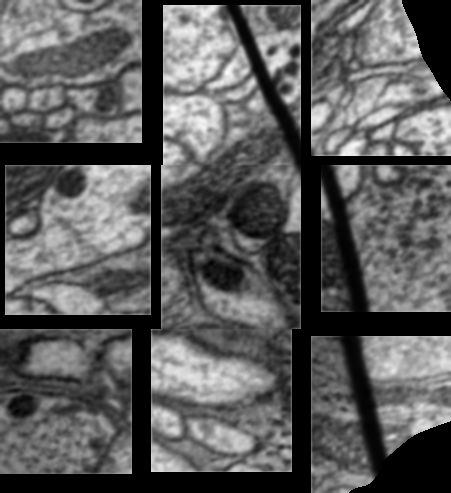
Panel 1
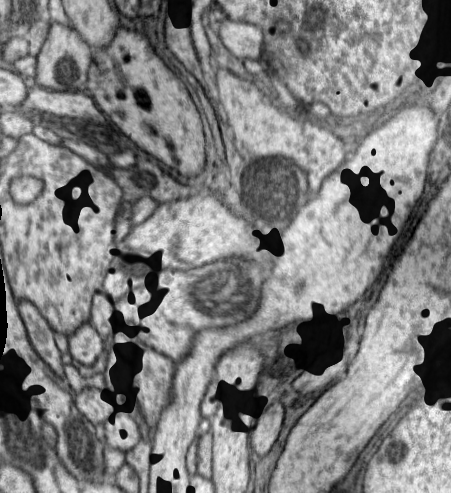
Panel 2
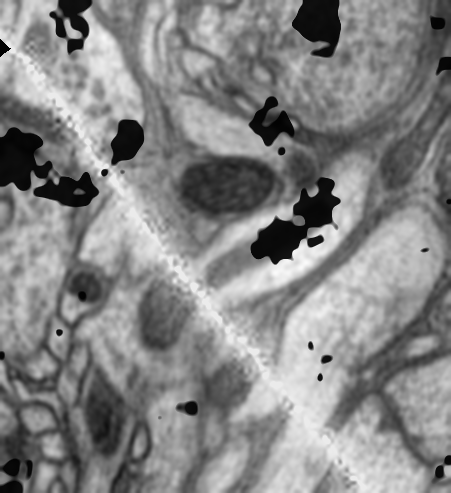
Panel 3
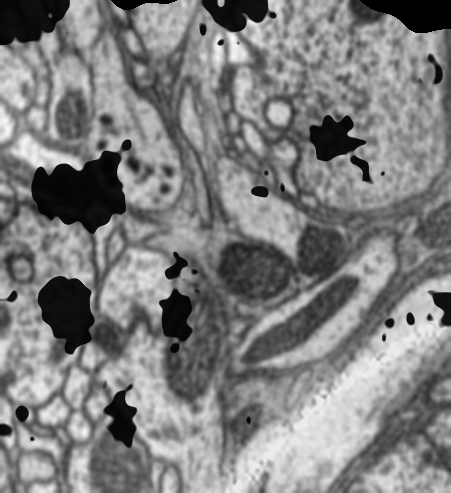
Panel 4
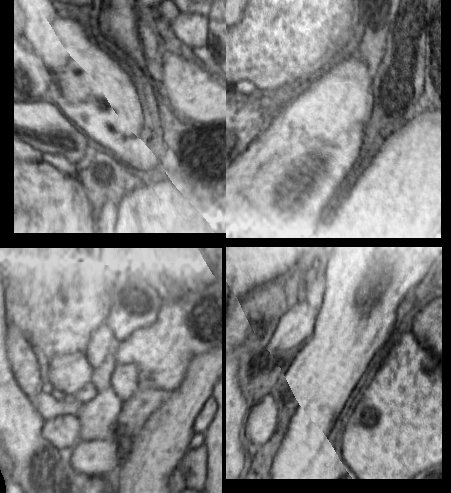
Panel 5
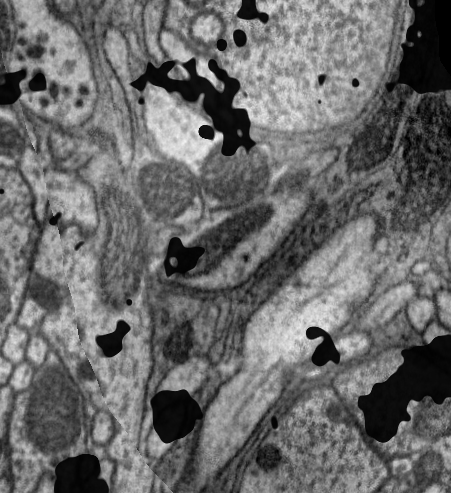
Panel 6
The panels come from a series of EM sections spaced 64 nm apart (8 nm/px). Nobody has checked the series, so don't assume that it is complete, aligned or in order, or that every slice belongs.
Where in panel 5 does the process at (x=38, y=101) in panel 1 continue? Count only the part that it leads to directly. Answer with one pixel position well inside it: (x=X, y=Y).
(x=103, y=338)

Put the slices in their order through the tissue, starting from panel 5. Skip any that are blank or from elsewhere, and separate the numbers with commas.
5, 2, 3, 4, 6, 1

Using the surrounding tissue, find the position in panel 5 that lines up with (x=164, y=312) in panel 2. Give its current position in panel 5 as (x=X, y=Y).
(x=173, y=349)

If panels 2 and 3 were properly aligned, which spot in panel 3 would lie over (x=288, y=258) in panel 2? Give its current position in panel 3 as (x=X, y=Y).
(x=214, y=247)

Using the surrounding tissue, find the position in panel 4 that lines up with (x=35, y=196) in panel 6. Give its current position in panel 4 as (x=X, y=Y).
(x=98, y=239)

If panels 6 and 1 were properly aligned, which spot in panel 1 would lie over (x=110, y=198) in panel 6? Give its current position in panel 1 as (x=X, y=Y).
(x=223, y=166)

